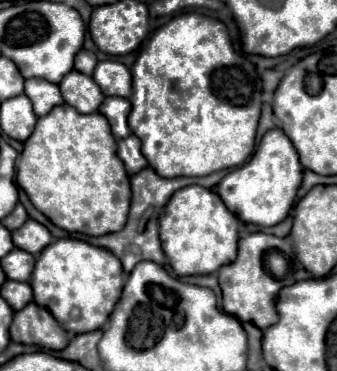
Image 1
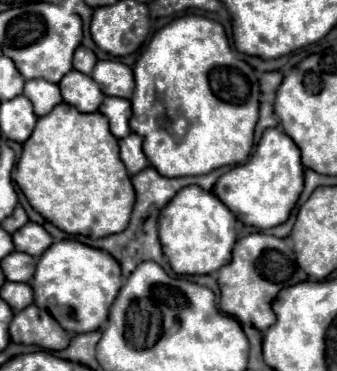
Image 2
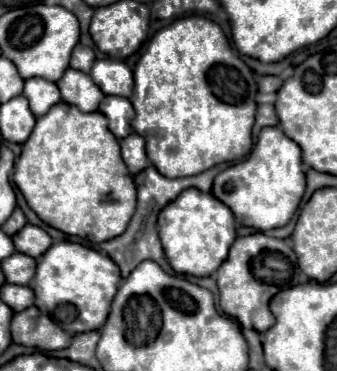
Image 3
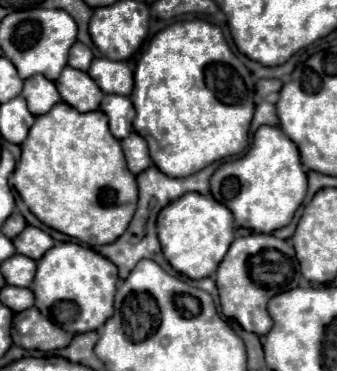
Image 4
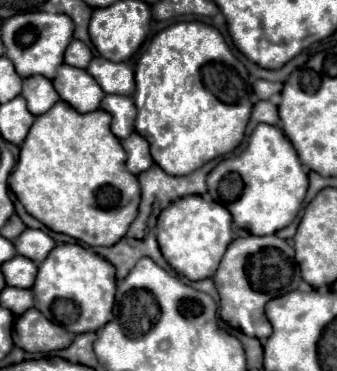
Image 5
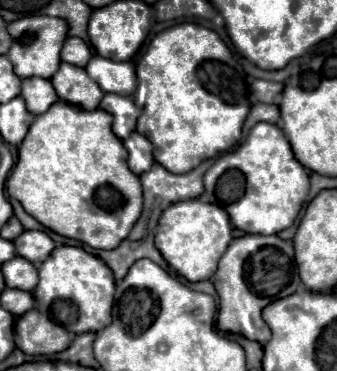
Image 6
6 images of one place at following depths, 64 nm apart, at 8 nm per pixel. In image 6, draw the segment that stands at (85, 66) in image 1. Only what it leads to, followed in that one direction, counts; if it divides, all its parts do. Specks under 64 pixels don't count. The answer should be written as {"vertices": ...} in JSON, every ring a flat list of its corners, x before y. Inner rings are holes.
{"vertices":[[68,36,62,46,60,58,68,64,74,64,74,66,86,66,88,60,92,58,92,52,90,52,90,46,82,38]]}

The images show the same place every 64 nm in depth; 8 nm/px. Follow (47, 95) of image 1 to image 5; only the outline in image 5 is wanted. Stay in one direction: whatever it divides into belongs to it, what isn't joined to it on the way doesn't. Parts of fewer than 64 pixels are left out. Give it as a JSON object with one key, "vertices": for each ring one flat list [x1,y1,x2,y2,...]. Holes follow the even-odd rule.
{"vertices":[[30,76,24,80,22,84,22,96,28,102,28,110,38,116,44,114,52,108,52,104,56,104,60,100,58,92,54,90,52,82,44,76]]}

